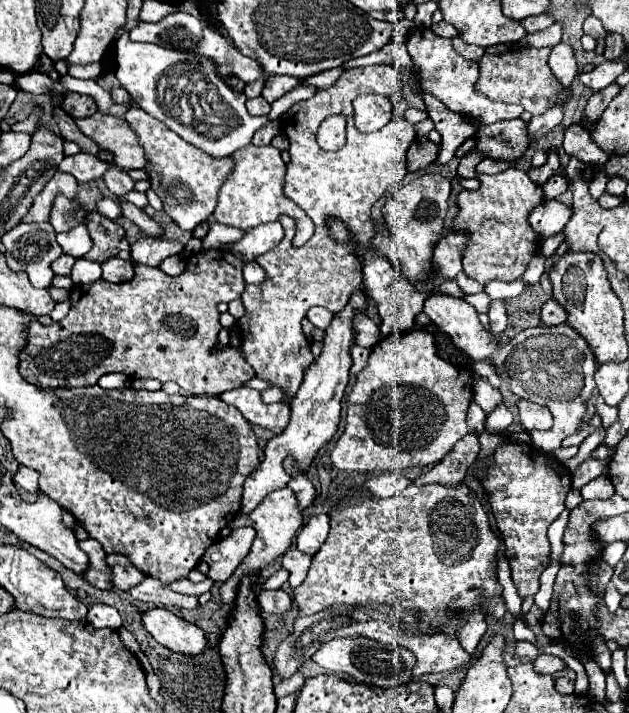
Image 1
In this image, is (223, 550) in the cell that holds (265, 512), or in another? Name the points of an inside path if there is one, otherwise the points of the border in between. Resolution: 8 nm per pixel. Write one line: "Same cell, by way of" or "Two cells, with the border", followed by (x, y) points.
Two cells, with the border (221, 584), (226, 582), (243, 563), (243, 560), (250, 552), (256, 536), (255, 529), (251, 527), (234, 529)

